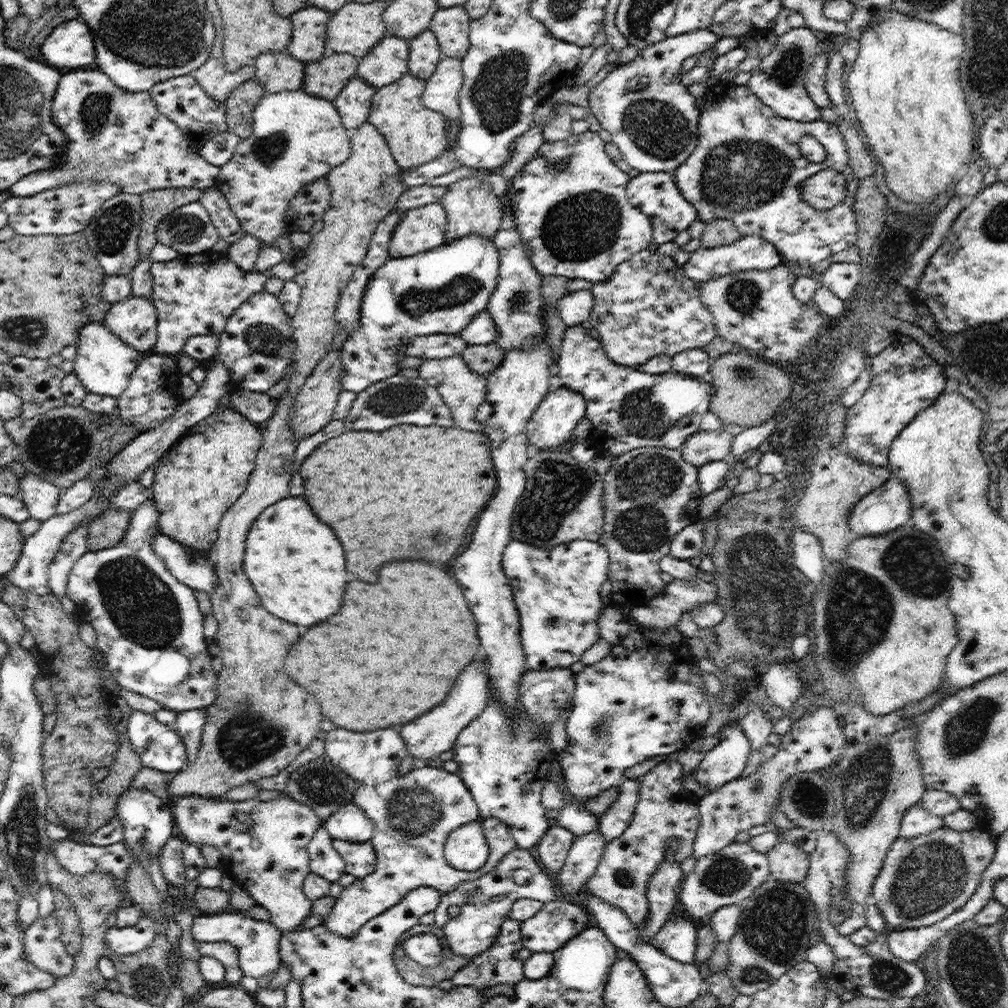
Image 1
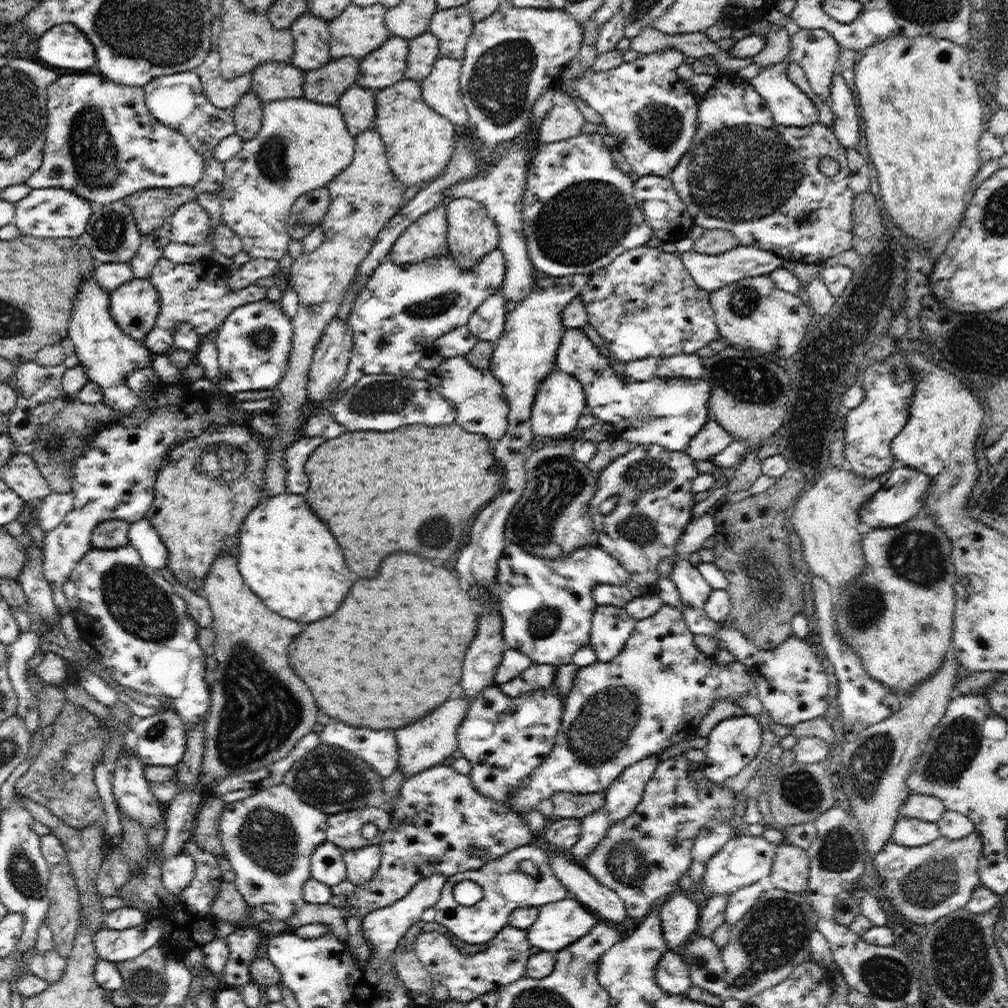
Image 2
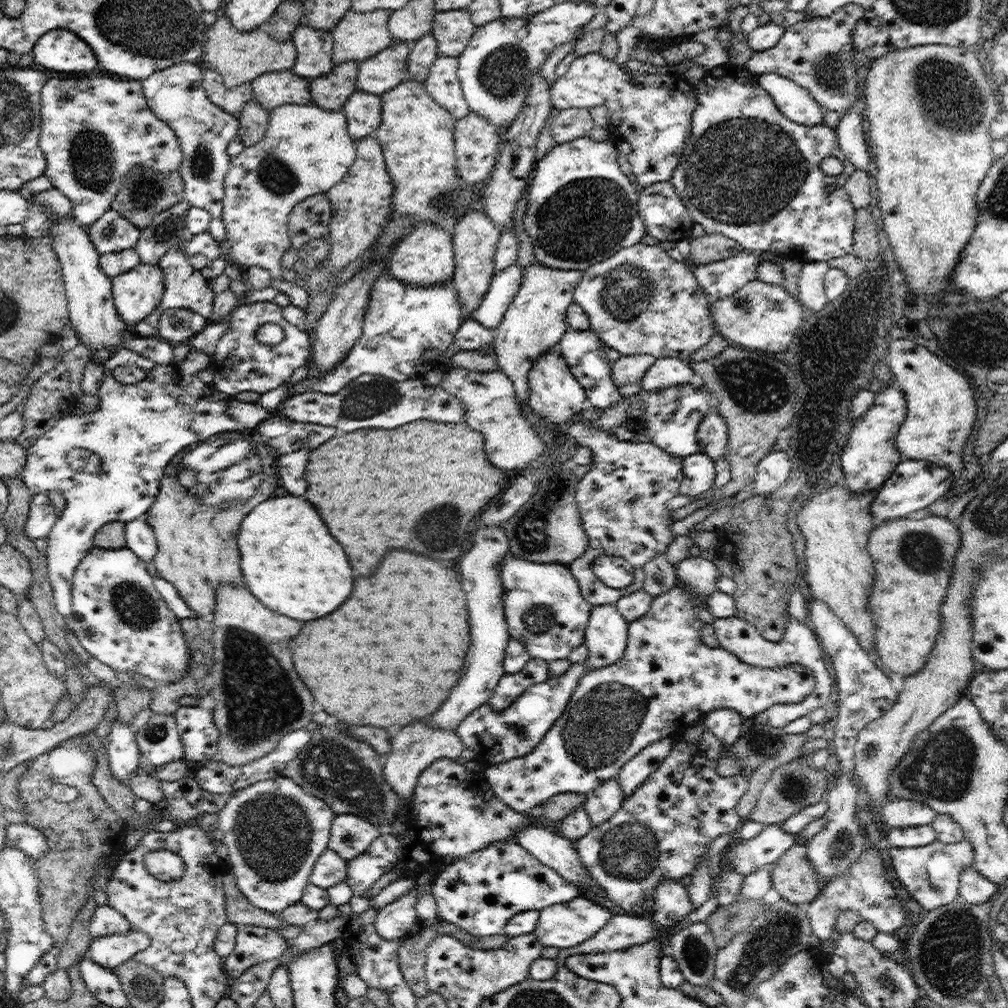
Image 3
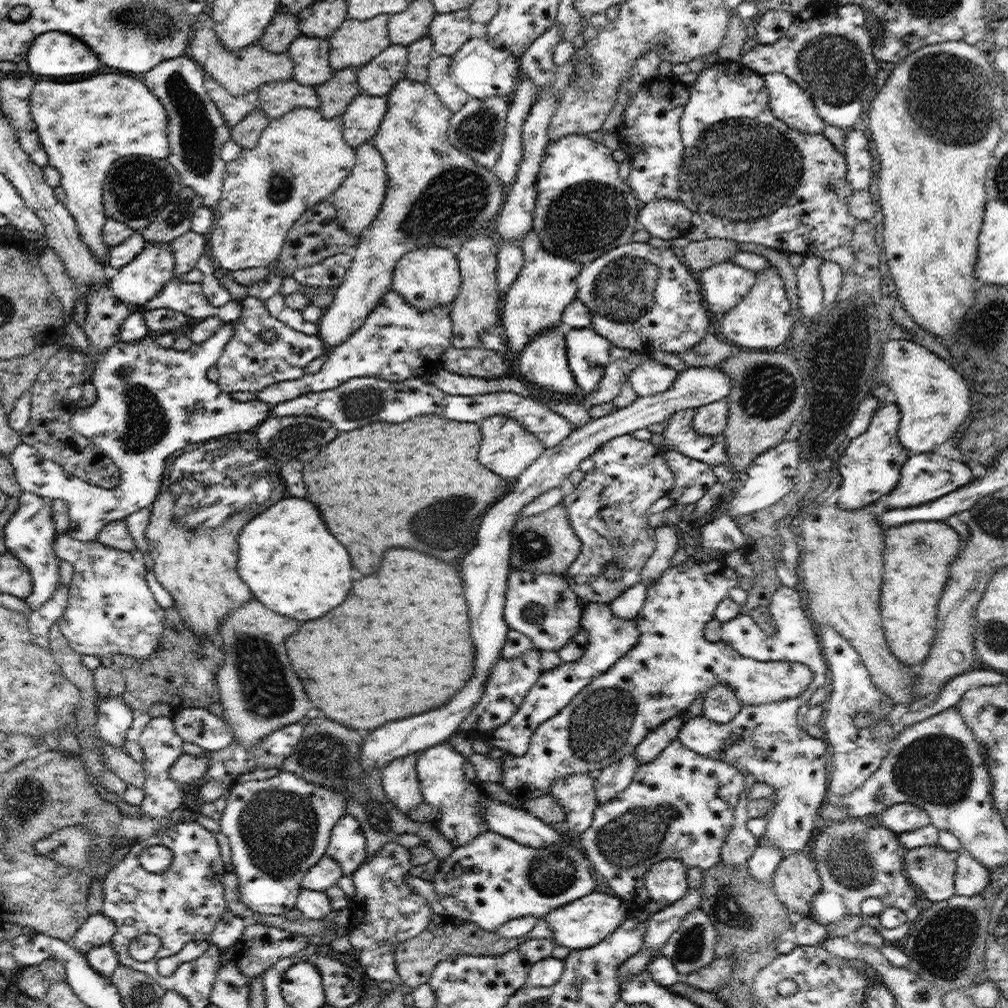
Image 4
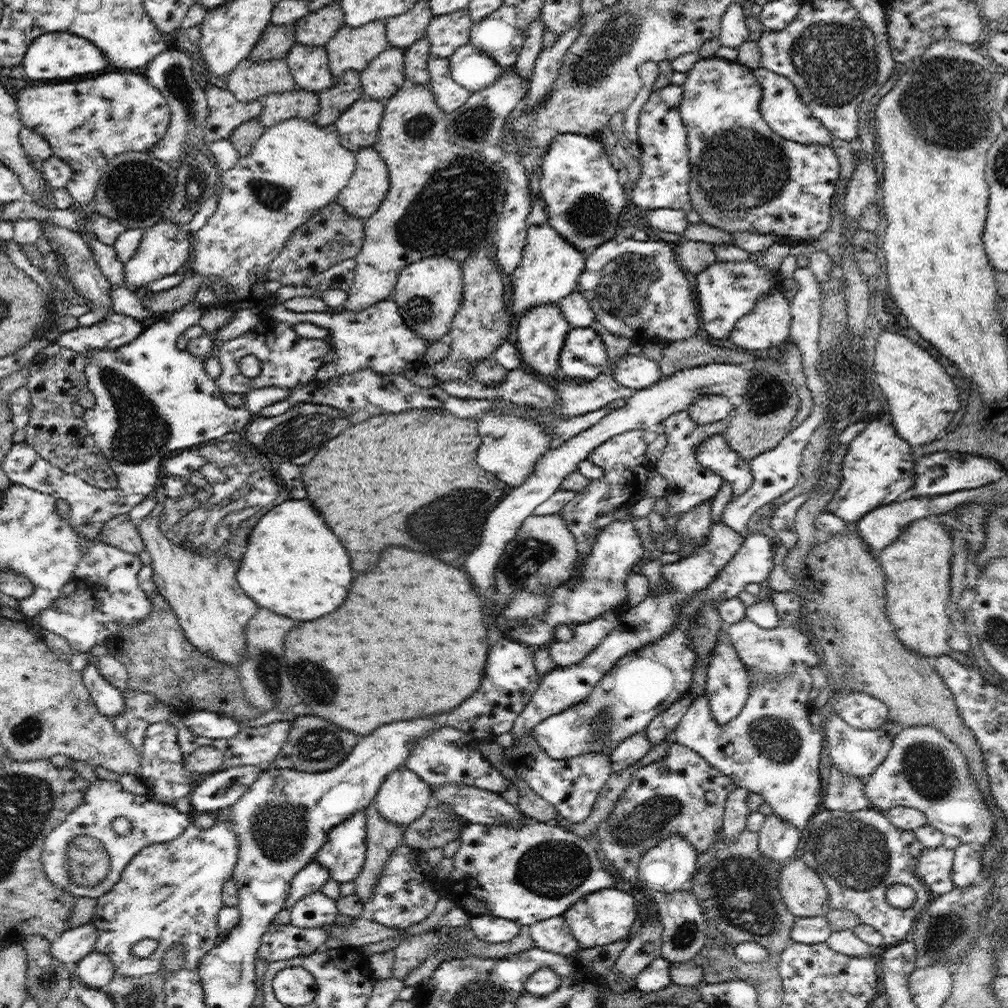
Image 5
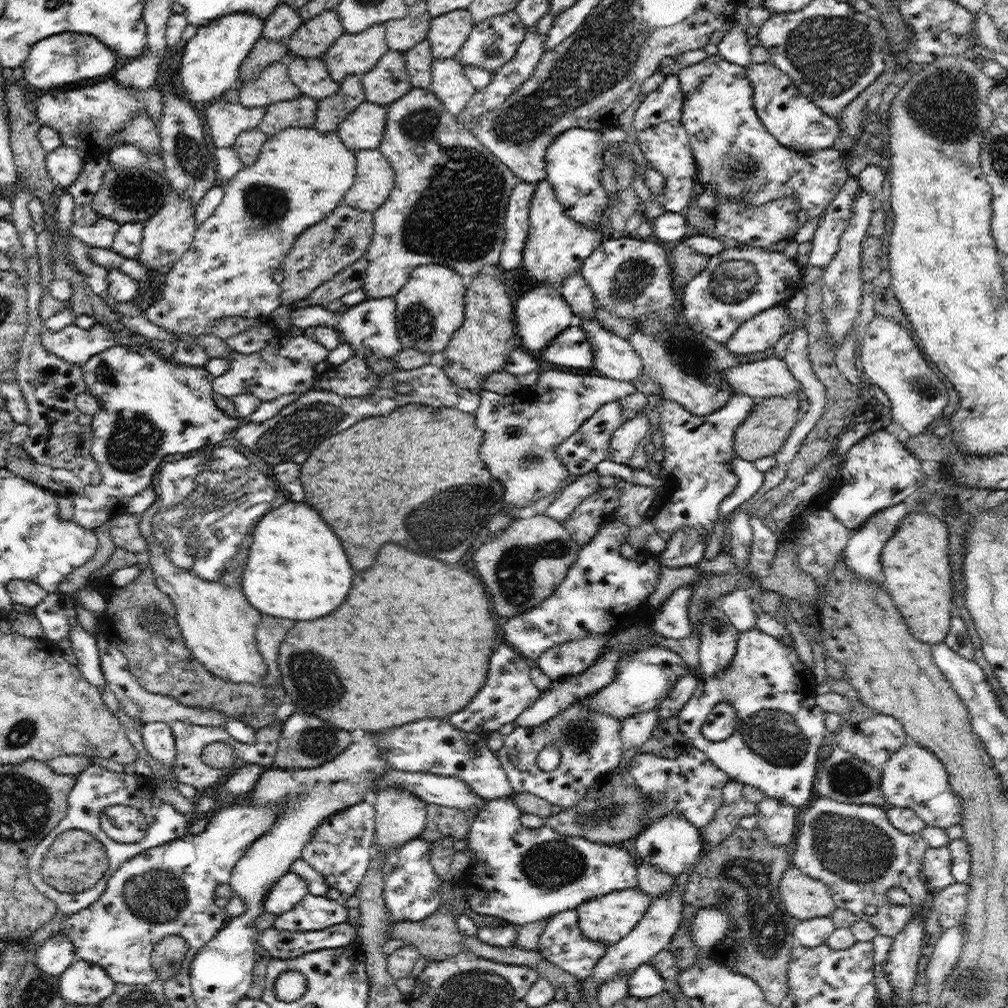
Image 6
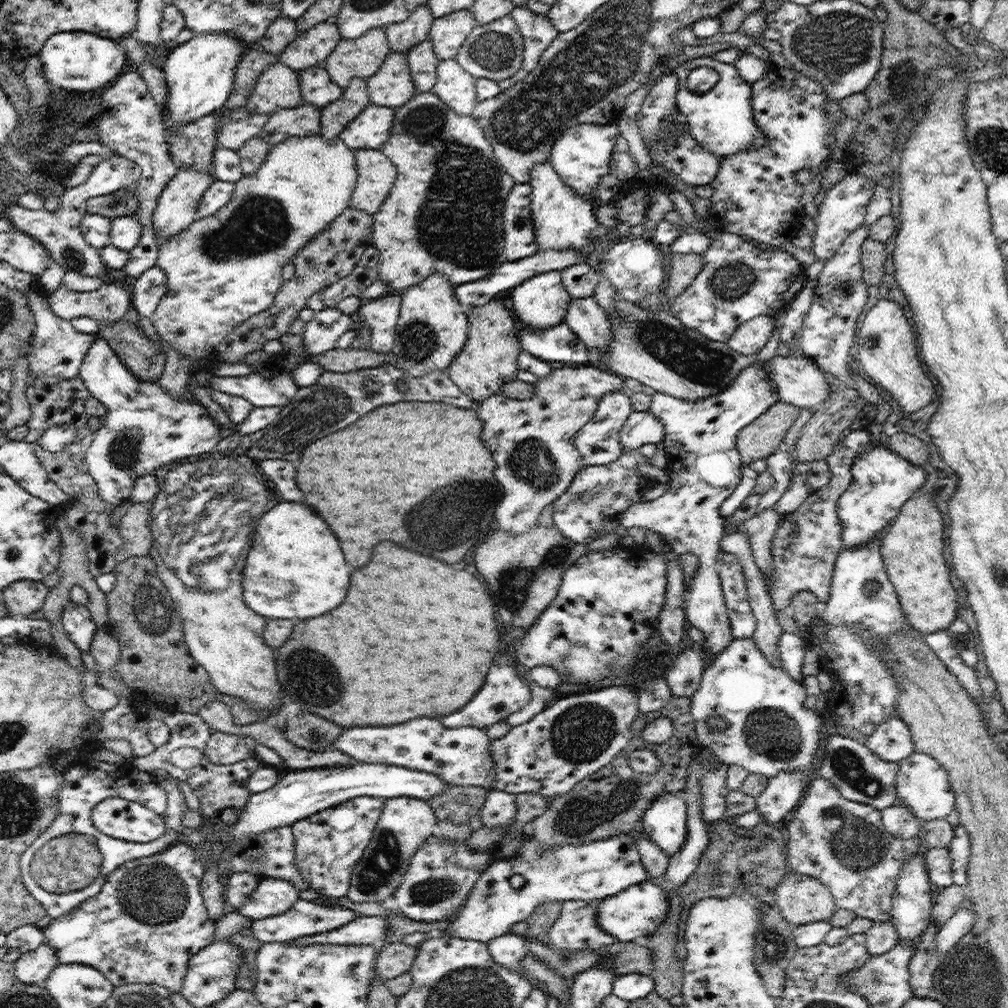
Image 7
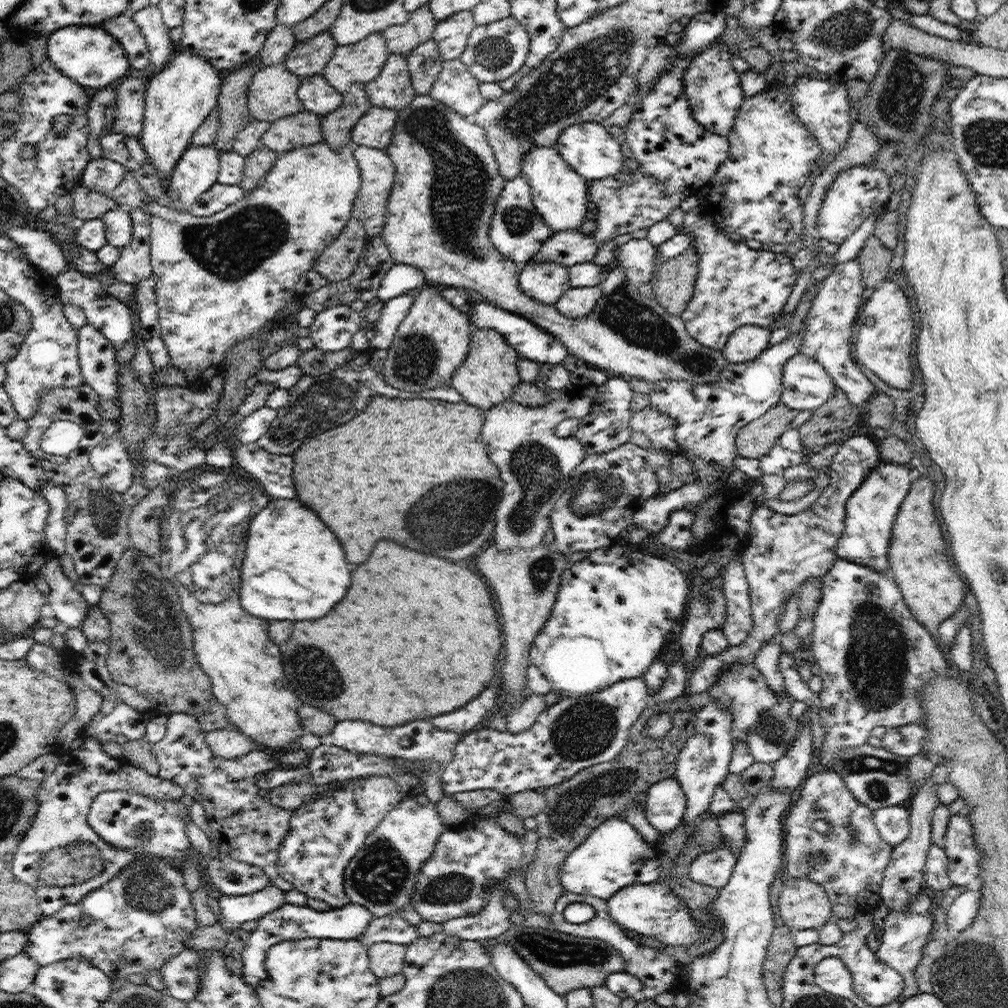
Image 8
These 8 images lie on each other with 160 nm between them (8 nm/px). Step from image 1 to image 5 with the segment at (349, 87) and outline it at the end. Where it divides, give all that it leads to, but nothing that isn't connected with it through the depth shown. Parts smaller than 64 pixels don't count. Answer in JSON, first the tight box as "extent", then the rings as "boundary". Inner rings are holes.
{"extent":[334,96,385,152],"boundary":[[[362,96],[334,122],[344,148],[357,152],[372,147],[385,109],[384,101]]]}

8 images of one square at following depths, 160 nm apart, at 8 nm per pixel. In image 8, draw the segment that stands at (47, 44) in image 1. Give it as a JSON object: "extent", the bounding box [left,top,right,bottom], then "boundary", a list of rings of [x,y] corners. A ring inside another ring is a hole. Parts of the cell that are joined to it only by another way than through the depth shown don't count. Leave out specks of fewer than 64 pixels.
{"extent":[47,24,131,88],"boundary":[[[74,24],[55,30],[48,38],[47,58],[62,74],[84,88],[108,87],[111,82],[126,76],[131,70],[122,44],[102,26]]]}

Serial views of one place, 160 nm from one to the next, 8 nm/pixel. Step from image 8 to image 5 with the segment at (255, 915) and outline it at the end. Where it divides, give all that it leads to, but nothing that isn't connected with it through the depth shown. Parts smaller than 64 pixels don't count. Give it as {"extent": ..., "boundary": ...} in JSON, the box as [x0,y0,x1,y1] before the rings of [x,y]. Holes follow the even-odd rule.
{"extent":[284,861,330,909],"boundary":[[[311,861],[291,880],[291,893],[287,896],[284,908],[290,909],[298,900],[304,898],[304,895],[320,891],[328,880],[330,880],[328,870],[318,862]]]}

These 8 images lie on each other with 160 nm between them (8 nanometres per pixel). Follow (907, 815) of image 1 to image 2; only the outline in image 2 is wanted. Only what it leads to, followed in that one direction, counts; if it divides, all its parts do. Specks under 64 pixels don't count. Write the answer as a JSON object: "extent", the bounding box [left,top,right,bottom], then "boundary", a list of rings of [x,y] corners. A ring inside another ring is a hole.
{"extent":[891,816,940,847],"boundary":[[[900,816],[896,821],[891,840],[899,845],[913,847],[928,844],[940,835],[937,822]]]}

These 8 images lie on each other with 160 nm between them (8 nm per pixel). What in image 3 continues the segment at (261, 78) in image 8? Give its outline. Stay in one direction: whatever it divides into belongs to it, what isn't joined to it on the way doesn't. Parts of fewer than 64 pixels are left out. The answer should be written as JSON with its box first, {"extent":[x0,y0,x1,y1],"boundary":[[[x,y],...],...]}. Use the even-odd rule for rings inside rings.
{"extent":[199,14,297,89],"boundary":[[[226,14],[217,17],[216,22],[207,27],[205,36],[206,43],[199,63],[217,70],[222,77],[223,85],[228,89],[252,82],[264,73],[290,70],[297,57],[292,41],[276,42],[268,34],[266,27],[256,27],[249,31],[236,30]]]}

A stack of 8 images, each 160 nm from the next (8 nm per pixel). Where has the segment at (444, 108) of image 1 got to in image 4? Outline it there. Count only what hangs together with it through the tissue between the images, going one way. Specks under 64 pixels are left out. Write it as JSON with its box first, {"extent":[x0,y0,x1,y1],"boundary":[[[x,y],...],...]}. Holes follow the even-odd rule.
{"extent":[427,54,470,113],"boundary":[[[435,54],[428,65],[427,83],[434,89],[440,102],[453,113],[458,112],[470,98],[449,75],[452,57]]]}

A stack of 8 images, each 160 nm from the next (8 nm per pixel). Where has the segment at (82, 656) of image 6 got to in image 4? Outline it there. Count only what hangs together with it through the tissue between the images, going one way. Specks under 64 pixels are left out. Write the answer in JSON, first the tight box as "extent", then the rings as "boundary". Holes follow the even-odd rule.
{"extent":[97,696,133,749],"boundary":[[[98,696],[98,698],[97,734],[110,746],[116,746],[116,749],[123,749],[127,740],[128,729],[133,725],[133,710],[124,704],[122,696]]]}

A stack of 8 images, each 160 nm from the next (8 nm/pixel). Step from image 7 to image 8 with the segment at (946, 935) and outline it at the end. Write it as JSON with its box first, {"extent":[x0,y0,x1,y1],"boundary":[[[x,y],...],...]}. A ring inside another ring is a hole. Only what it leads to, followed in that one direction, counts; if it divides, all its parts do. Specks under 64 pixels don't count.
{"extent":[946,888,981,933],"boundary":[[[981,888],[978,890],[963,889],[960,896],[952,903],[947,912],[946,924],[950,932],[962,933],[978,916],[981,903]]]}

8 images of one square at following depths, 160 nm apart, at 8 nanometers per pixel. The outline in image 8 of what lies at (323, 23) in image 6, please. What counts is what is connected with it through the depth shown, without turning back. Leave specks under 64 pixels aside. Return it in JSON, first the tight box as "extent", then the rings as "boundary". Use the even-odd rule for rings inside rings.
{"extent":[284,31,337,78],"boundary":[[[329,31],[317,34],[308,41],[296,42],[284,60],[289,71],[301,78],[323,74],[326,63],[332,58],[337,44]]]}

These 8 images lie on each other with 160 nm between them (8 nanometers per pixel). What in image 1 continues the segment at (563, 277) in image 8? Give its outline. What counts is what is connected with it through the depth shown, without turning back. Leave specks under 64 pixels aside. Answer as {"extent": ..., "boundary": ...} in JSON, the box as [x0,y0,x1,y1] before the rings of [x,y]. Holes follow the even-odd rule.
{"extent":[527,386,585,451],"boundary":[[[564,386],[554,392],[548,392],[527,424],[527,437],[532,451],[562,445],[573,434],[572,430],[576,428],[578,420],[585,417],[585,406],[585,398],[580,393],[574,393]]]}

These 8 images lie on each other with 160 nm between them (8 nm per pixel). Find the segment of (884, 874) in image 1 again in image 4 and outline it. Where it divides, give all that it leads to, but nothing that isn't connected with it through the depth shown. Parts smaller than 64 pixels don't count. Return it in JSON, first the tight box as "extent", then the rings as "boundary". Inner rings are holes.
{"extent":[905,844,959,902],"boundary":[[[935,844],[908,849],[905,855],[905,873],[924,897],[940,902],[955,895],[954,873],[959,851],[947,851]]]}

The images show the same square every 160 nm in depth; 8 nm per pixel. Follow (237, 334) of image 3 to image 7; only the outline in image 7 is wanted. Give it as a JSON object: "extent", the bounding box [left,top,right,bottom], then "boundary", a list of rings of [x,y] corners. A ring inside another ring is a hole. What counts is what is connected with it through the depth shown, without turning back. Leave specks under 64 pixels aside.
{"extent":[209,307,356,407],"boundary":[[[335,307],[314,313],[303,328],[303,356],[319,356],[335,348],[341,334],[356,326],[355,315],[343,314]],[[286,352],[277,353],[270,356],[269,361],[257,369],[255,373],[251,373],[250,376],[240,376],[237,378],[222,378],[222,376],[214,375],[209,382],[209,386],[212,389],[219,390],[220,392],[232,394],[232,396],[242,397],[251,402],[254,407],[283,407],[286,406],[298,392],[301,387],[296,384],[296,380],[292,378],[292,370],[307,362],[307,358],[302,355],[290,355]]]}

